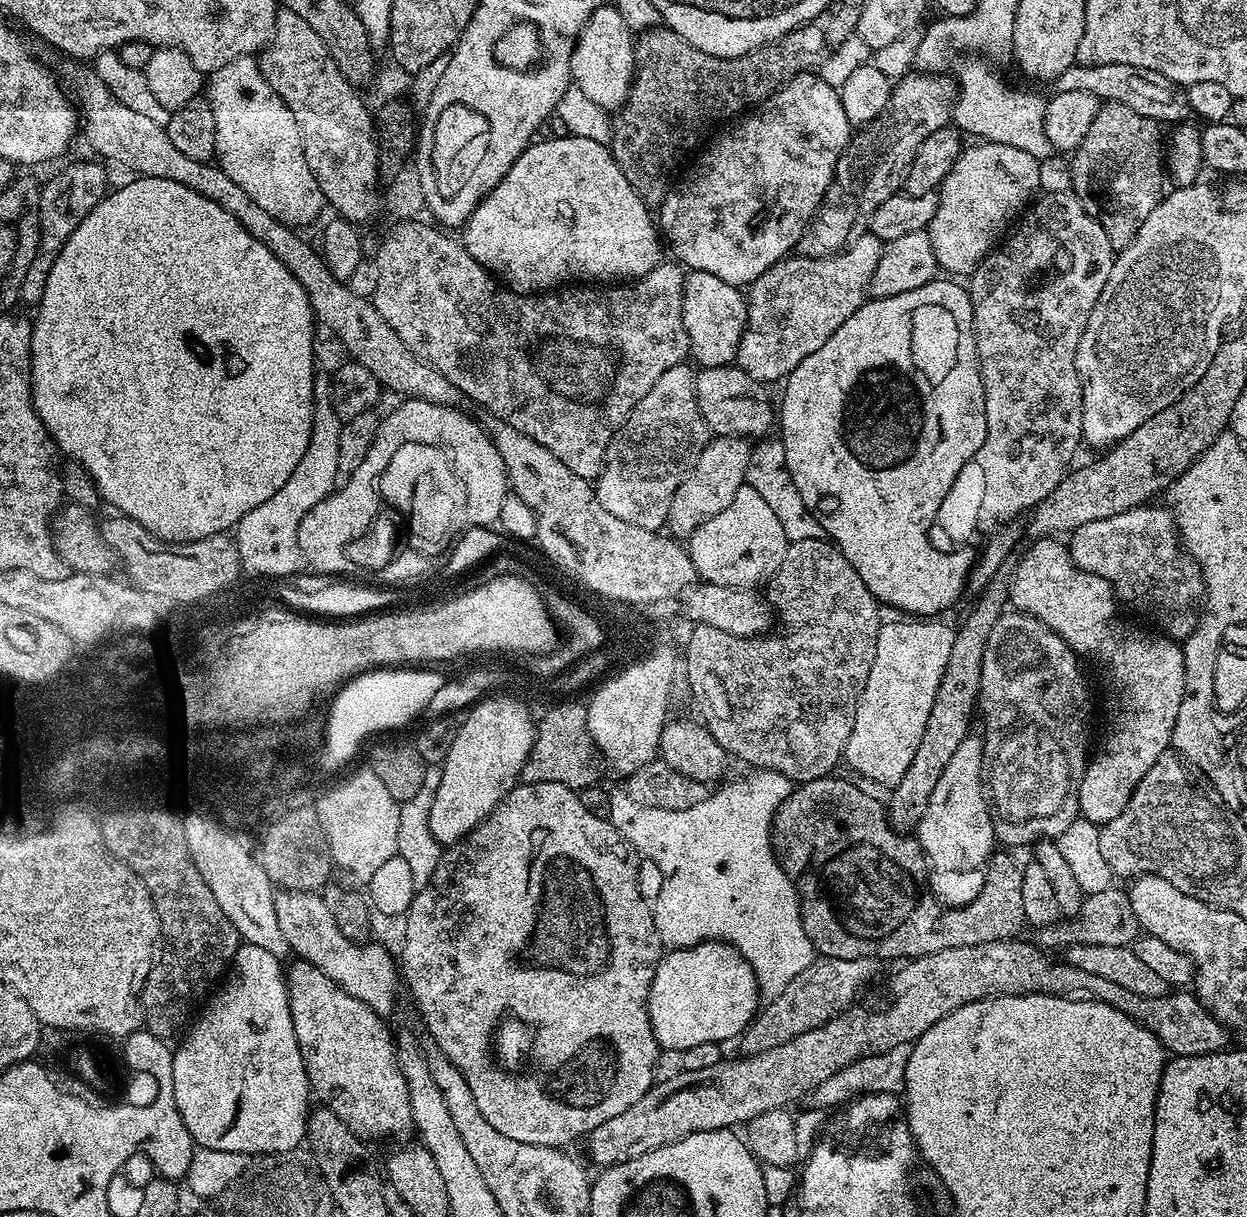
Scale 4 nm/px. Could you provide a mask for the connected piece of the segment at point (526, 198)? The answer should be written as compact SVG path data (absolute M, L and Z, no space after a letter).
M571 134L563 135L556 136L553 140L537 139L529 144L527 150L516 159L514 166L510 166L510 170L504 175L502 182L498 182L498 186L494 186L494 190L488 193L480 201L478 207L472 211L468 223L463 225L462 228L462 233L464 232L462 243L465 250L486 271L503 281L513 292L544 294L551 289L548 288L551 284L560 286L565 282L635 282L650 270L654 270L662 260L662 256L660 256L662 240L658 235L657 221L654 219L653 213L652 216L648 213L651 212L649 205L644 203L642 197L634 190L634 186L630 186L630 182L626 182L626 174L622 174L622 170L616 159L613 158L611 151L605 145L594 142L590 138L582 138Z

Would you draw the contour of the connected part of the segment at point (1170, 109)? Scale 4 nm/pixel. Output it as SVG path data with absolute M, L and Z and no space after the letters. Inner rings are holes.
M1106 62L1106 66L1086 66L1074 63L1054 82L1056 92L1082 90L1082 94L1094 94L1102 102L1113 100L1122 106L1130 106L1130 110L1142 114L1157 122L1179 125L1190 116L1187 91L1175 84L1170 78L1158 74L1154 70L1146 70L1142 66L1126 66L1126 62Z

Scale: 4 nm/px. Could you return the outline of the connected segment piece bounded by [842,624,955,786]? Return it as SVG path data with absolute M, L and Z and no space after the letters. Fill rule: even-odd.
M888 624L881 625L874 663L870 668L870 674L867 675L866 686L863 687L863 694L855 710L854 726L844 748L842 758L845 765L848 764L860 775L880 784L894 786L900 781L924 736L932 704L936 698L937 686L946 670L954 634L955 629L944 624L937 626L936 638L927 636L924 632L904 631L892 628Z

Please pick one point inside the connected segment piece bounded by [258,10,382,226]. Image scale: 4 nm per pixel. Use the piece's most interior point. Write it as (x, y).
(339, 135)

